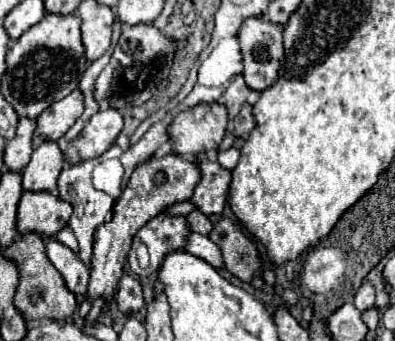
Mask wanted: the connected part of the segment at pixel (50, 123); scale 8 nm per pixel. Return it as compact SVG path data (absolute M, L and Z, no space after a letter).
M73 90L67 98L51 104L37 118L33 144L39 146L45 140L59 140L61 136L65 136L65 132L75 124L75 120L81 114L83 114L83 94L81 90Z

